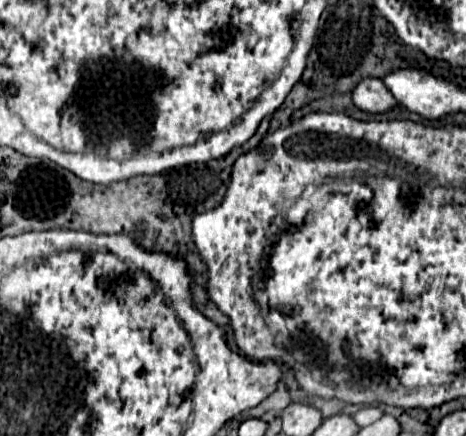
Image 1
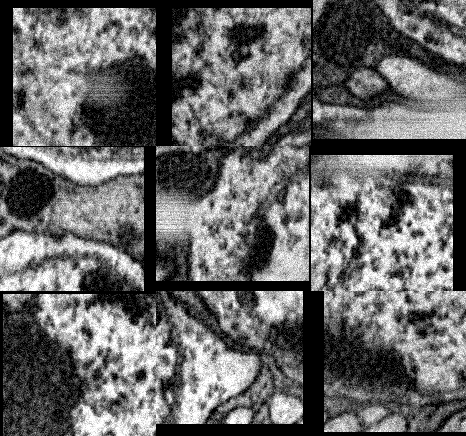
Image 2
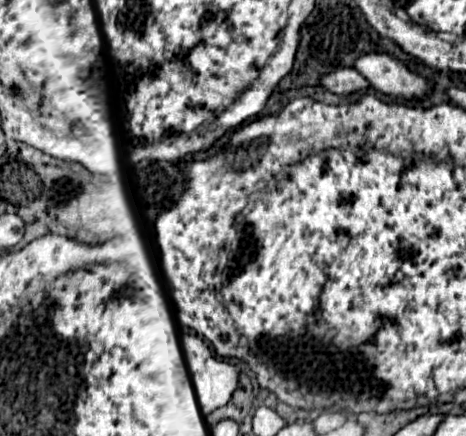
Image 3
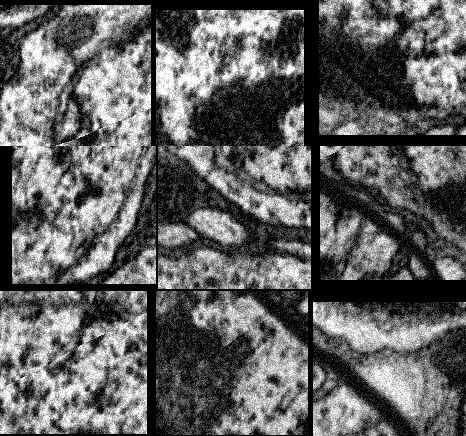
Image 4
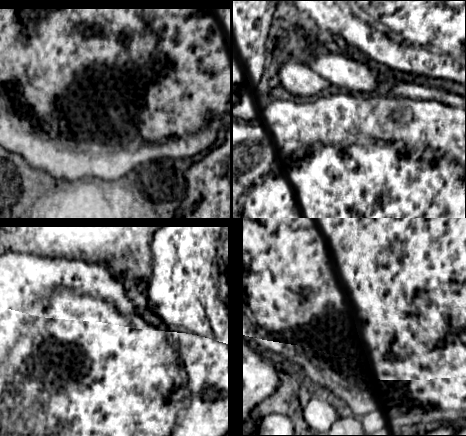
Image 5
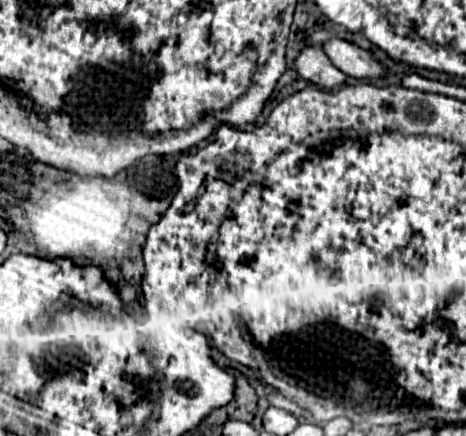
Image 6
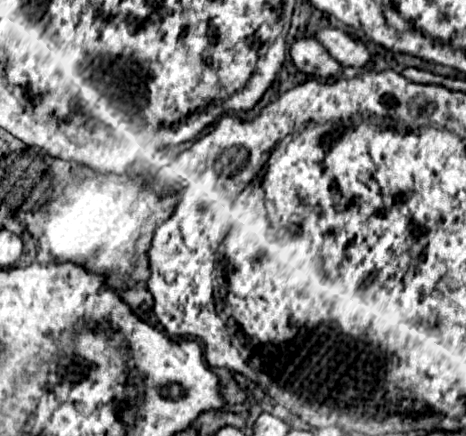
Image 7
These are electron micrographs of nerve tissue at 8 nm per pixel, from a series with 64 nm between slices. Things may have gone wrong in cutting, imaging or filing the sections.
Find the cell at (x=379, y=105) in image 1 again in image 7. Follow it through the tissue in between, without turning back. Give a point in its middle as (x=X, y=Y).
(x=309, y=56)

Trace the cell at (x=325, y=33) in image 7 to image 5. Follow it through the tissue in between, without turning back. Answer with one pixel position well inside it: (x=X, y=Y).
(x=347, y=73)

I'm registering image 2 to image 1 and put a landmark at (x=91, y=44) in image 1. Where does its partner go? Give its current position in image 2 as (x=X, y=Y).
(x=104, y=52)

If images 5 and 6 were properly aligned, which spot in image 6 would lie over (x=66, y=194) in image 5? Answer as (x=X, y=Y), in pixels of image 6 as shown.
(x=69, y=190)

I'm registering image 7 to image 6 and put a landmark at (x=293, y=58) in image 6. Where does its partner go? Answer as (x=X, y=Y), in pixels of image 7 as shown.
(x=296, y=53)

